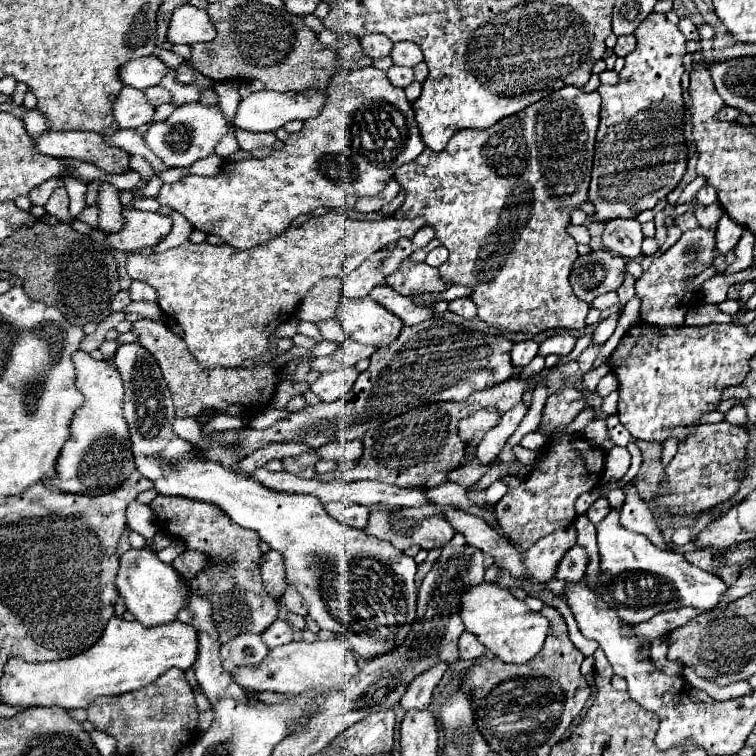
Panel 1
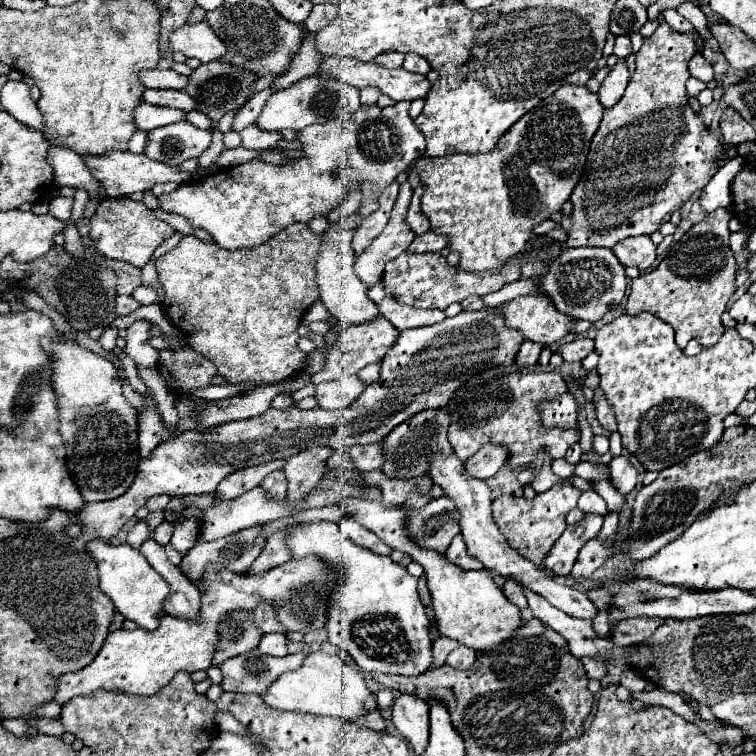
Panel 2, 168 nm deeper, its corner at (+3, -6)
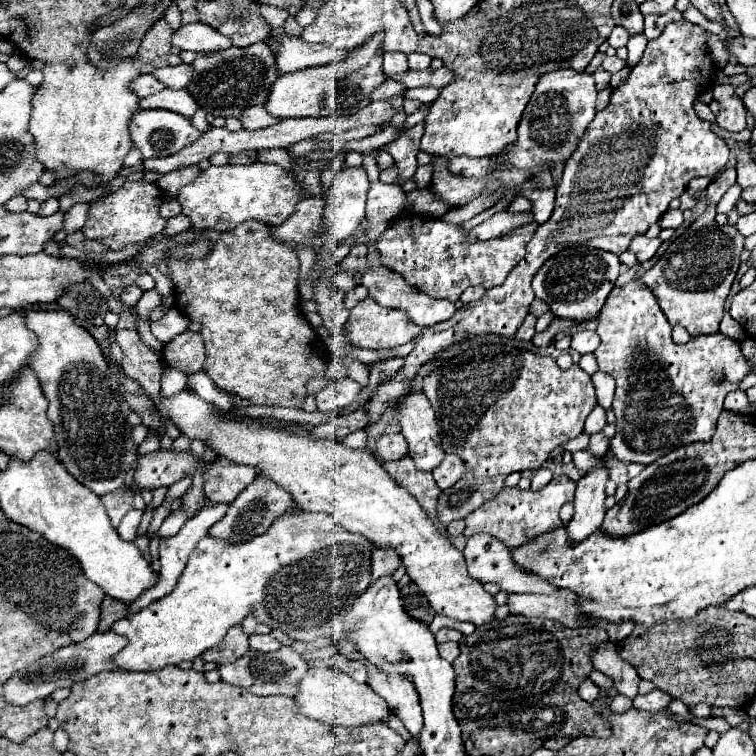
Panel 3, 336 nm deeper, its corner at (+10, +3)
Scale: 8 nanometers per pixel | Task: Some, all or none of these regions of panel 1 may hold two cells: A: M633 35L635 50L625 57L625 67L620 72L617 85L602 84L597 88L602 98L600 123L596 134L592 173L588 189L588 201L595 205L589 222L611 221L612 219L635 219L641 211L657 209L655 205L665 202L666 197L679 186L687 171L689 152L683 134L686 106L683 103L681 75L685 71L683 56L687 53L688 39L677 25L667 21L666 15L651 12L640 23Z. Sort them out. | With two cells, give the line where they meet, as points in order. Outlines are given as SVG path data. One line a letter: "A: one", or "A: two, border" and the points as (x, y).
A: one

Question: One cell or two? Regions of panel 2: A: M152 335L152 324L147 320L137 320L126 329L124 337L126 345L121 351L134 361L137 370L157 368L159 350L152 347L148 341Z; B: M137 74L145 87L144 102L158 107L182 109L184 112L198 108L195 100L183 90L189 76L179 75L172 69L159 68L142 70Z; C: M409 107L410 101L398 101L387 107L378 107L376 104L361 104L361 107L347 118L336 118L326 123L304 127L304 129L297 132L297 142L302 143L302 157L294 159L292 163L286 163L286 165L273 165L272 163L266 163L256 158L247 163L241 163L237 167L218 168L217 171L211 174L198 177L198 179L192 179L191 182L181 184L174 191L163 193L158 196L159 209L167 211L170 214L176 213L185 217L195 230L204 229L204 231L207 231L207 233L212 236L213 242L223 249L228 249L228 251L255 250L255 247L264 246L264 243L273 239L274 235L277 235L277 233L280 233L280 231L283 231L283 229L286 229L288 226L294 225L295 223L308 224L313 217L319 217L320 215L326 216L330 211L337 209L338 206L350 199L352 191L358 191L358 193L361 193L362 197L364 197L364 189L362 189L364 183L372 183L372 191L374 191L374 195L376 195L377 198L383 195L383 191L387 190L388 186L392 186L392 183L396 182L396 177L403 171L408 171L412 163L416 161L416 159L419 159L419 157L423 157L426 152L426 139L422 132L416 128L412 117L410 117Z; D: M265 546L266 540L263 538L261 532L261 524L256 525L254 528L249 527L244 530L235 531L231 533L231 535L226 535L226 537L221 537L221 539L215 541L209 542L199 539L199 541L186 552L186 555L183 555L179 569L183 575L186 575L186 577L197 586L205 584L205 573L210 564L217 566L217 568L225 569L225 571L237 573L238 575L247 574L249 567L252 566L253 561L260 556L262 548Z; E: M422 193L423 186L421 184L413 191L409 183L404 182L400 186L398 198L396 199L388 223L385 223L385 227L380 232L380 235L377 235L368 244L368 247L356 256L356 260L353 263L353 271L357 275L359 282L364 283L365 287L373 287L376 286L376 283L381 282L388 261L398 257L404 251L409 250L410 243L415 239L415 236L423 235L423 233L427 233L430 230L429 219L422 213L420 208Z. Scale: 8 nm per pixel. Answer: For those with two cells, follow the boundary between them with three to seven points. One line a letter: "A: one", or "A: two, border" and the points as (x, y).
A: one
B: two, border (145, 88), (175, 88), (182, 90)
C: one
D: one
E: two, border (413, 191), (404, 222), (414, 236)

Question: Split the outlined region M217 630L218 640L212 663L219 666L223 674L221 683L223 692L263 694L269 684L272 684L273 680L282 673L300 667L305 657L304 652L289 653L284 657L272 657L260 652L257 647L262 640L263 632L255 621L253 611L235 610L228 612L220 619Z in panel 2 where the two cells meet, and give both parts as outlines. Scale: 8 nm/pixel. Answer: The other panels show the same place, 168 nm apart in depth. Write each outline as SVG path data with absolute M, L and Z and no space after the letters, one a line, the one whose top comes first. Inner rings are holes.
M235 610L223 615L218 627L218 640L212 659L219 666L225 659L237 657L258 647L263 632L258 627L253 611Z
M254 648L237 657L225 659L219 665L223 674L223 692L263 694L282 673L300 667L304 657L304 652L272 657Z

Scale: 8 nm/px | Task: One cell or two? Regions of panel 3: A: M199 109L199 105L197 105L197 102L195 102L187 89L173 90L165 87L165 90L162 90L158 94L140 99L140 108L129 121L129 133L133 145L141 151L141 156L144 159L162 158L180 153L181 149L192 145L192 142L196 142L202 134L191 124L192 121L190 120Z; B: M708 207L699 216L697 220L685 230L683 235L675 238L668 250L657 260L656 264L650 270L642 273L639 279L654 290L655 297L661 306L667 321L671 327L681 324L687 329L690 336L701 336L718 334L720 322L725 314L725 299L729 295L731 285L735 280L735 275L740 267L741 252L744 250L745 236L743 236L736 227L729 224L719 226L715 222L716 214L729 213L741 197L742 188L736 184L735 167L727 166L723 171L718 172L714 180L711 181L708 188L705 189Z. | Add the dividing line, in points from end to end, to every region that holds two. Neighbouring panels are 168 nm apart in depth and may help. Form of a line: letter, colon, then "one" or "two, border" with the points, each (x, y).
A: two, border (140, 107), (168, 109), (180, 113), (189, 119)
B: two, border (735, 182), (718, 199), (715, 205), (716, 213)

